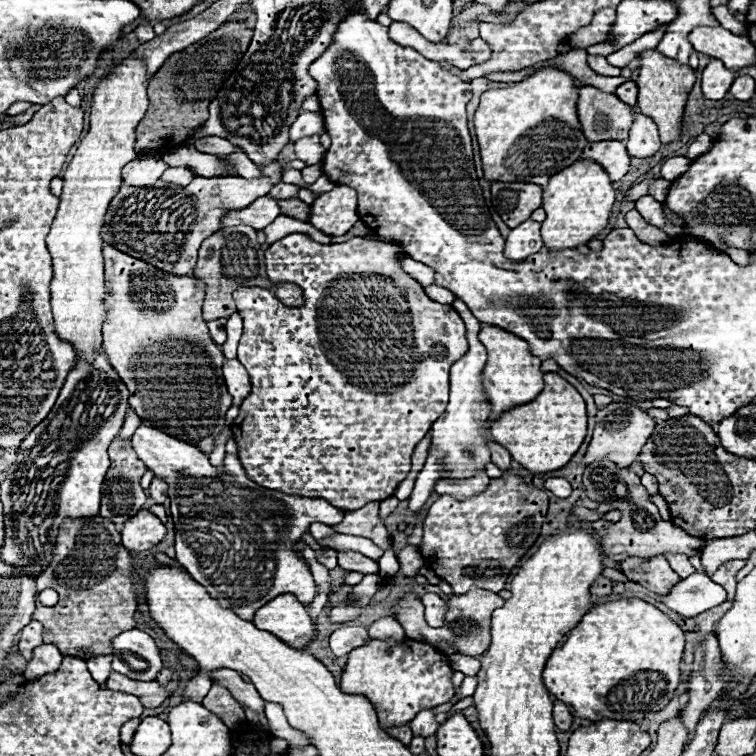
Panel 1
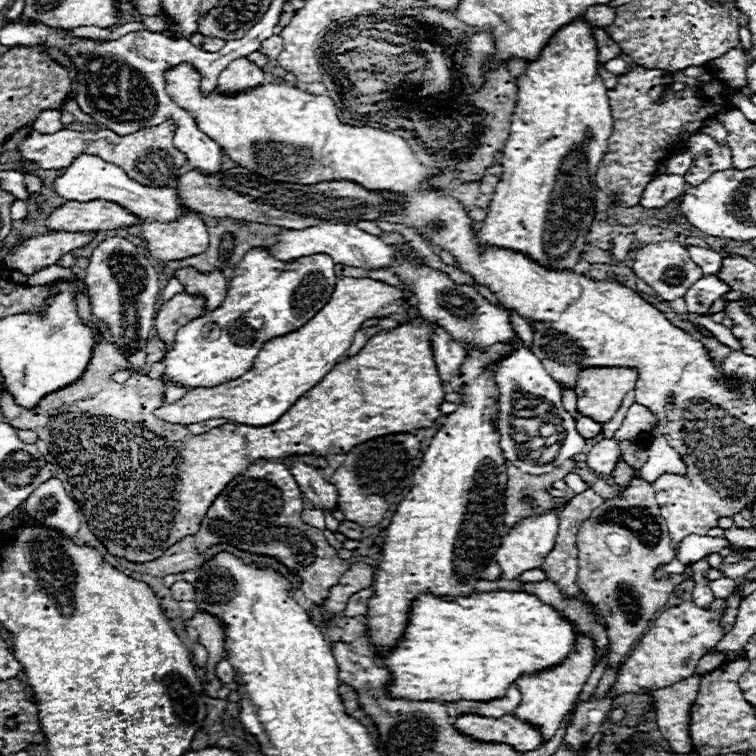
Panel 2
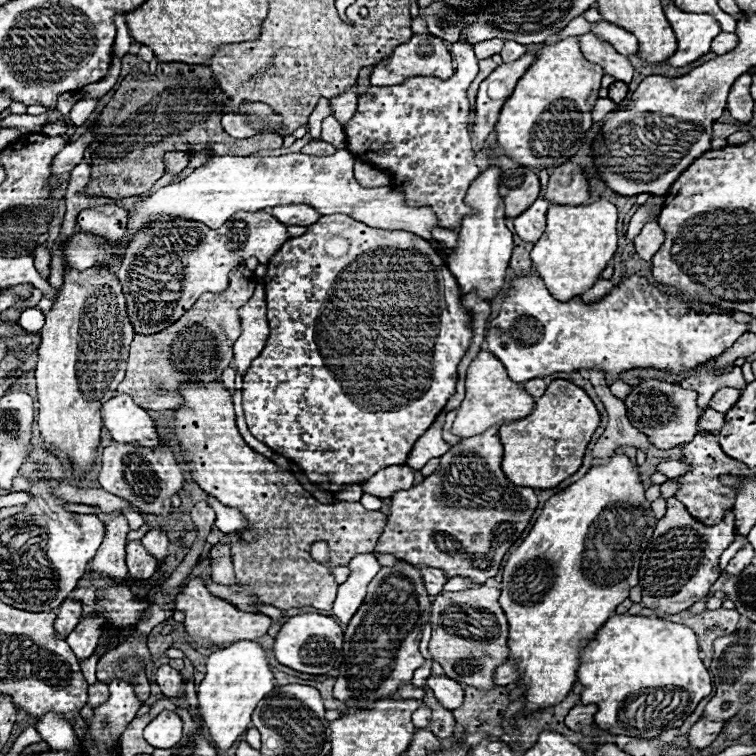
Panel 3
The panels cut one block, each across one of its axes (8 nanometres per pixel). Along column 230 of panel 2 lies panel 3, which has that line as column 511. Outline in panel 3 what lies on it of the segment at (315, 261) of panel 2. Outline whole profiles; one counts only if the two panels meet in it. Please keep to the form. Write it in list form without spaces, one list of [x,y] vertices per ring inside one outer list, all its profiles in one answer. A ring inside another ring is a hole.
[[[516,274],[508,282],[500,314],[490,322],[486,342],[488,350],[504,364],[510,380],[514,382],[528,382],[554,372],[578,372],[582,368],[598,368],[606,374],[622,374],[632,368],[654,368],[682,374],[724,354],[742,334],[748,332],[748,328],[750,324],[736,322],[732,314],[696,312],[680,294],[662,292],[660,286],[650,284],[644,276],[636,274],[624,276],[618,286],[592,304],[582,302],[580,296],[568,302],[554,300],[538,274]]]

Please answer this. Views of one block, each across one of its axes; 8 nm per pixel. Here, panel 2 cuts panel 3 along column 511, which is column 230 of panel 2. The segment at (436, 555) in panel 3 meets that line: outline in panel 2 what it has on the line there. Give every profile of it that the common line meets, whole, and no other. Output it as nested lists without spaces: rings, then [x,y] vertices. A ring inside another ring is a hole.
[[[260,458],[256,460],[256,466],[250,464],[248,470],[232,480],[210,504],[204,520],[200,522],[200,530],[196,532],[196,548],[204,554],[208,548],[222,544],[274,558],[302,580],[300,590],[304,596],[320,604],[328,596],[328,590],[348,570],[348,564],[328,546],[320,528],[302,522],[302,510],[304,496],[290,470],[280,462]]]

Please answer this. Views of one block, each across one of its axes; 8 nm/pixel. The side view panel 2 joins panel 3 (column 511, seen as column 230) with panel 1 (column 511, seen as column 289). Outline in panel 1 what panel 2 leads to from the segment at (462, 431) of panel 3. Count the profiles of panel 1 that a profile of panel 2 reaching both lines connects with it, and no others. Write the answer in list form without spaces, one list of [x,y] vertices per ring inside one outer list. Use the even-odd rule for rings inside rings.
[[[486,324],[480,330],[480,342],[488,350],[488,362],[482,372],[482,386],[484,386],[486,398],[490,402],[490,416],[488,416],[486,424],[482,426],[484,436],[486,436],[490,424],[498,416],[502,416],[510,408],[516,408],[516,406],[522,406],[522,404],[528,404],[530,400],[534,400],[542,392],[544,382],[542,382],[542,370],[540,370],[542,362],[530,354],[528,344],[522,338],[518,338],[510,332],[504,332],[502,328]]]

